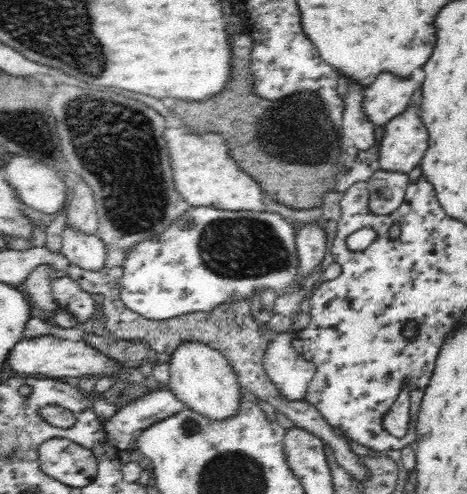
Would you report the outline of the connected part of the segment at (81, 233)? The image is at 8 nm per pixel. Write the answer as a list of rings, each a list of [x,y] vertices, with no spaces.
[[[72,223],[62,230],[62,254],[89,270],[98,270],[105,261],[104,243],[97,233],[90,234]]]

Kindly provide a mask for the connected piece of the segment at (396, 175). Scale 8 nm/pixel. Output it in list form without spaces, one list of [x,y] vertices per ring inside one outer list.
[[[380,168],[368,180],[367,214],[384,216],[396,210],[403,201],[410,182],[408,171]]]

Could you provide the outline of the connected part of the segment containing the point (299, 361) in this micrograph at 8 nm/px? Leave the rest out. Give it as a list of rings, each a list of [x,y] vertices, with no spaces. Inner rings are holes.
[[[293,327],[276,332],[273,340],[268,344],[263,356],[263,365],[268,377],[280,387],[282,393],[290,399],[304,397],[314,376],[318,374],[318,367],[305,359],[295,347],[299,336]]]

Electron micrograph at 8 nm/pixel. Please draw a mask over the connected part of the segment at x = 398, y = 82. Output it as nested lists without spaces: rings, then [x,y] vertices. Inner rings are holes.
[[[384,70],[366,88],[364,107],[374,124],[381,126],[406,110],[408,101],[422,84],[414,76],[400,76]]]

